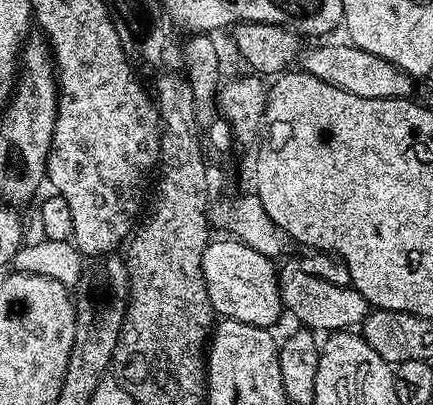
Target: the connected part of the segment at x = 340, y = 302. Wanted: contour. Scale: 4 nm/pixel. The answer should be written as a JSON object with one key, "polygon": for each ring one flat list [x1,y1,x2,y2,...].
{"polygon":[[288,261,278,269,280,278,280,303,285,310,288,309,297,317,299,324,303,328,313,331,352,331,363,326,368,318,370,306,368,301,358,290,352,288,351,284,332,285,324,277,319,277,316,273,311,273,308,269,303,269,296,261]]}

